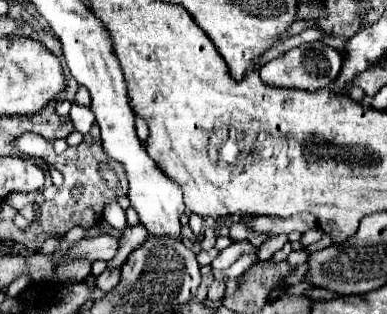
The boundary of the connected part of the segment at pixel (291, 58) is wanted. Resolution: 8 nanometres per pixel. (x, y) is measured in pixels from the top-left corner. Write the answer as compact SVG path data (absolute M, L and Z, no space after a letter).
M292 49L278 59L272 59L260 69L260 77L266 85L286 87L286 89L326 89L330 87L342 65L342 55L338 51L328 49L328 63L314 63L312 67L304 61L304 49Z

